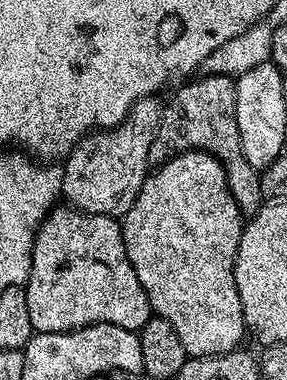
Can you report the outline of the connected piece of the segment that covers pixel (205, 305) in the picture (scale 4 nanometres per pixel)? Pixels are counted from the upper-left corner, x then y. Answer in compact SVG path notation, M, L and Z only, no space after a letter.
M190 150L161 163L147 177L140 188L140 196L136 196L136 204L132 204L120 225L128 260L132 268L136 268L136 276L148 296L151 311L176 328L176 336L180 336L186 355L207 358L231 354L239 349L243 345L242 337L248 334L244 312L240 308L240 292L236 292L234 279L234 261L238 255L244 215L228 188L224 168L214 156L202 150Z

